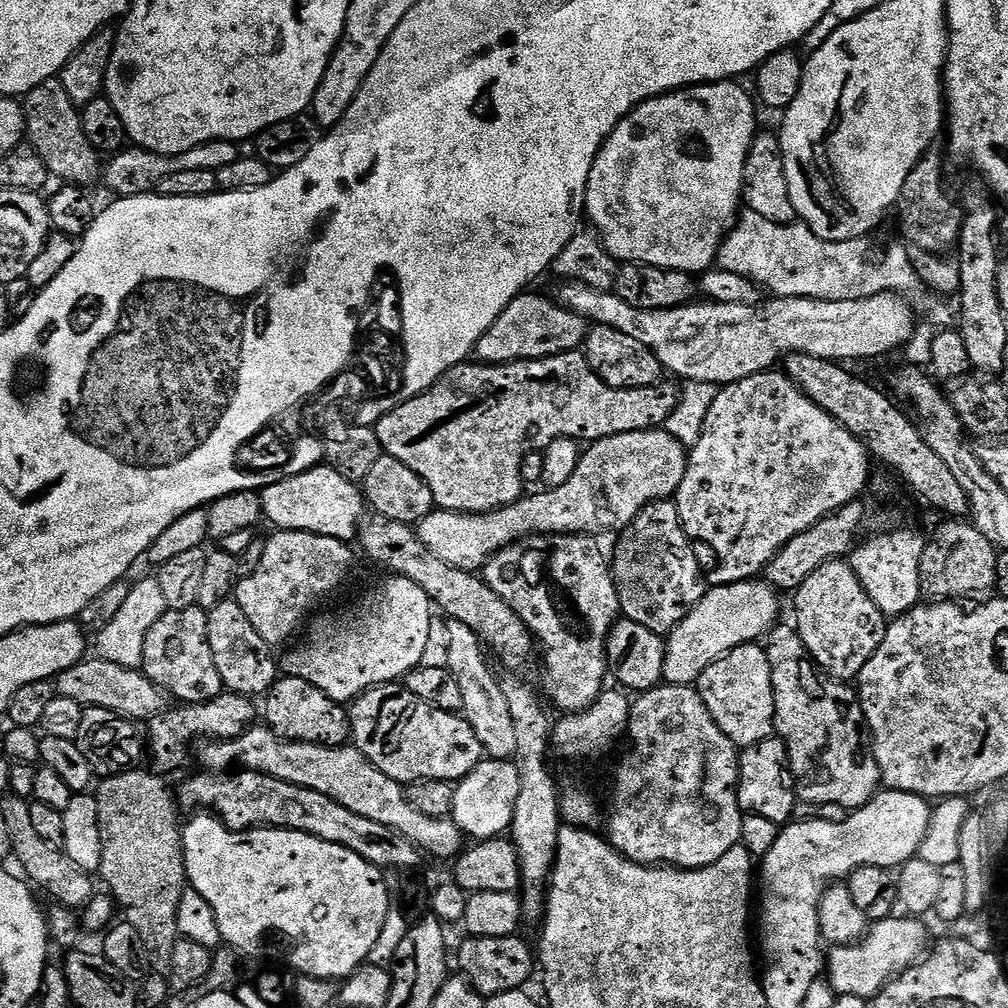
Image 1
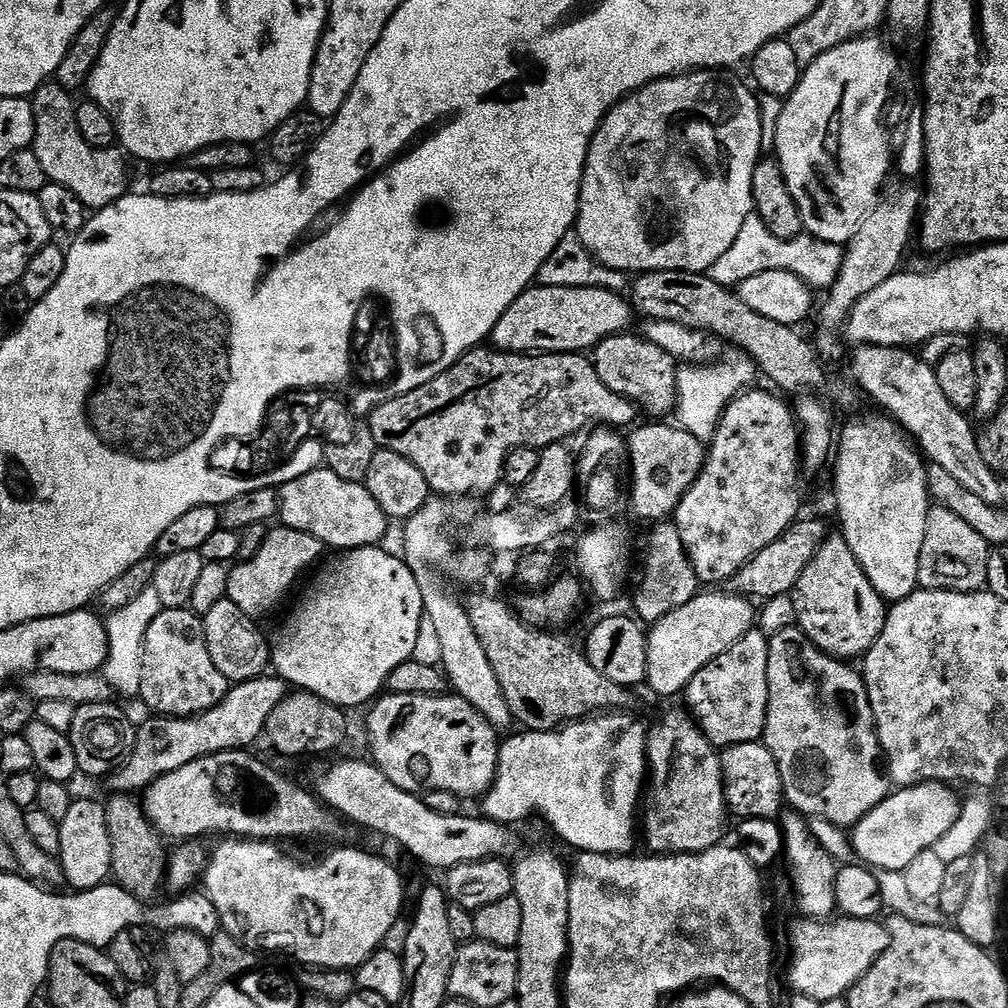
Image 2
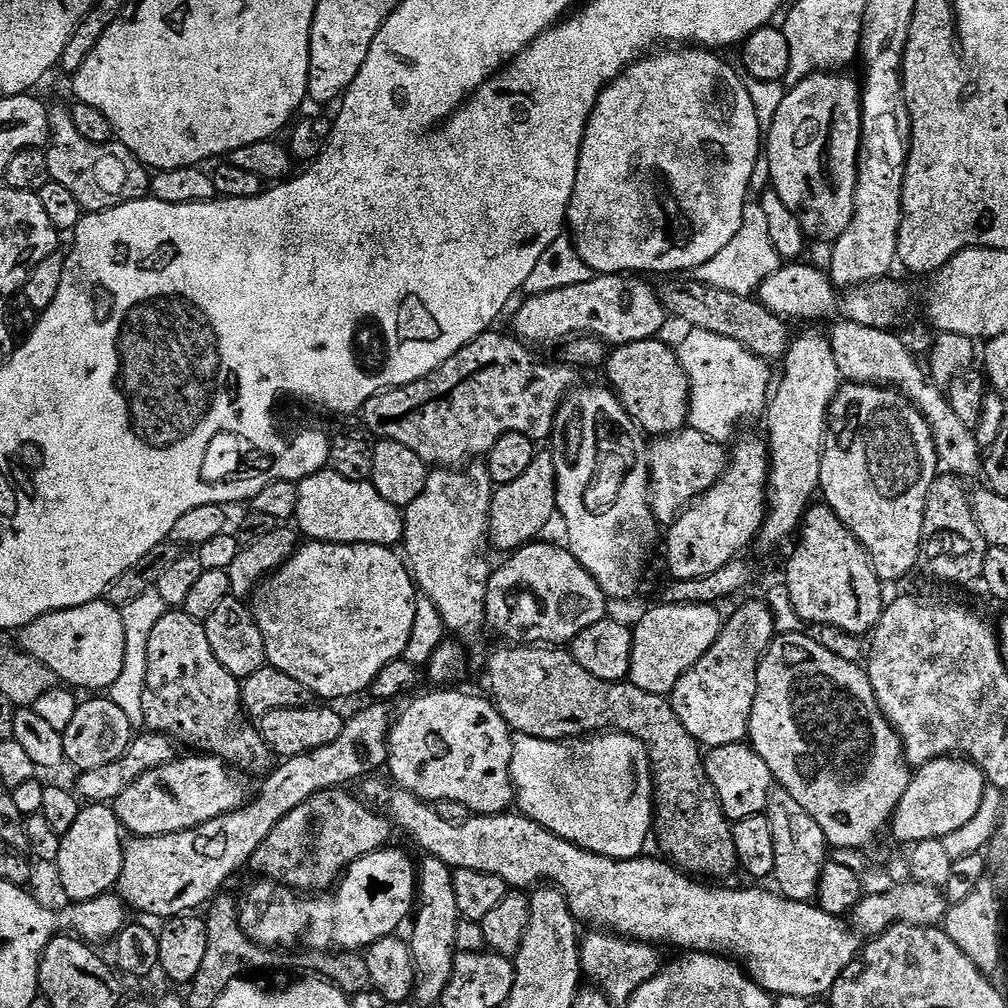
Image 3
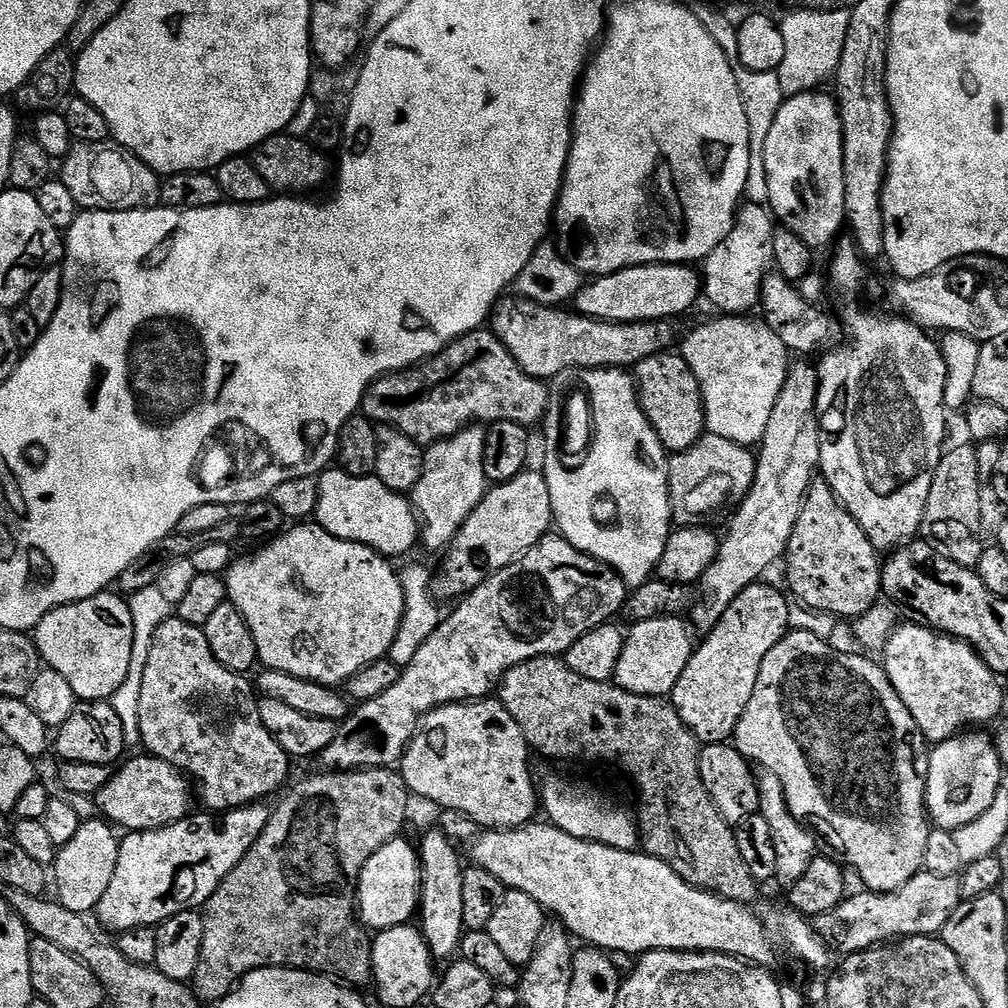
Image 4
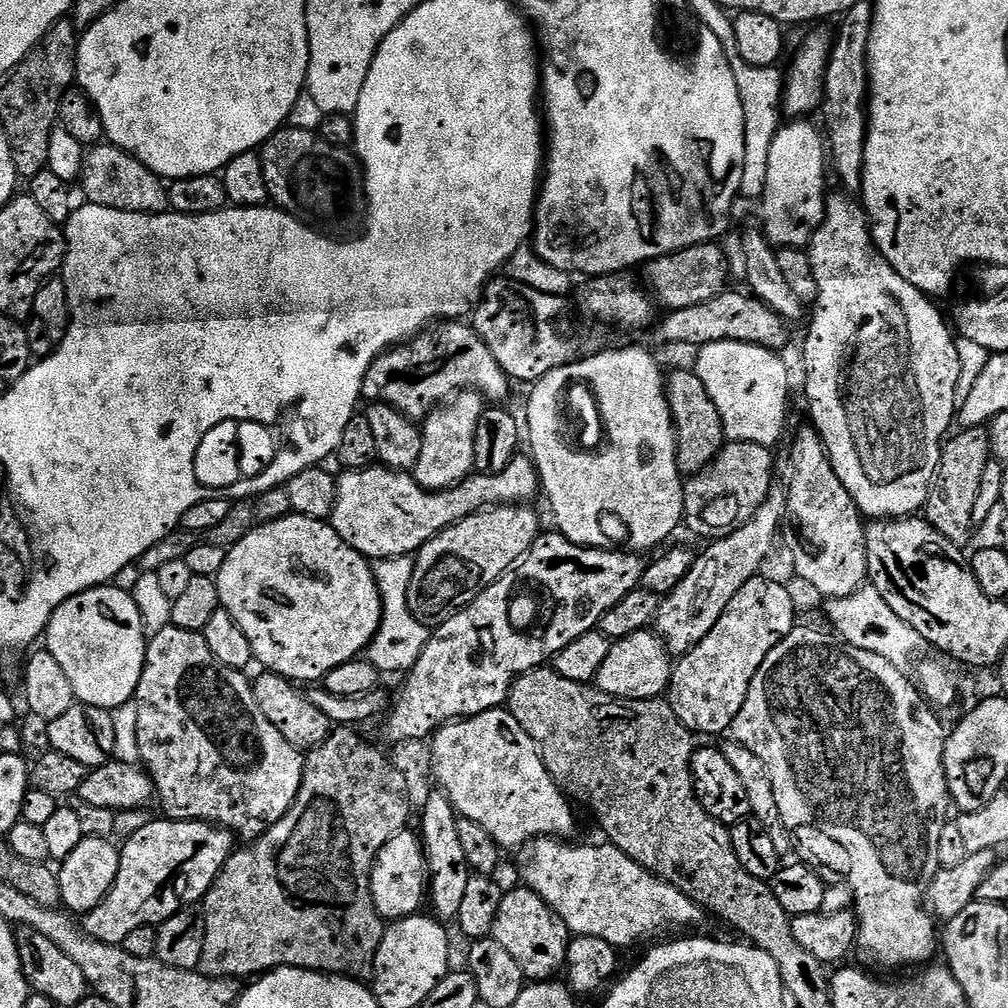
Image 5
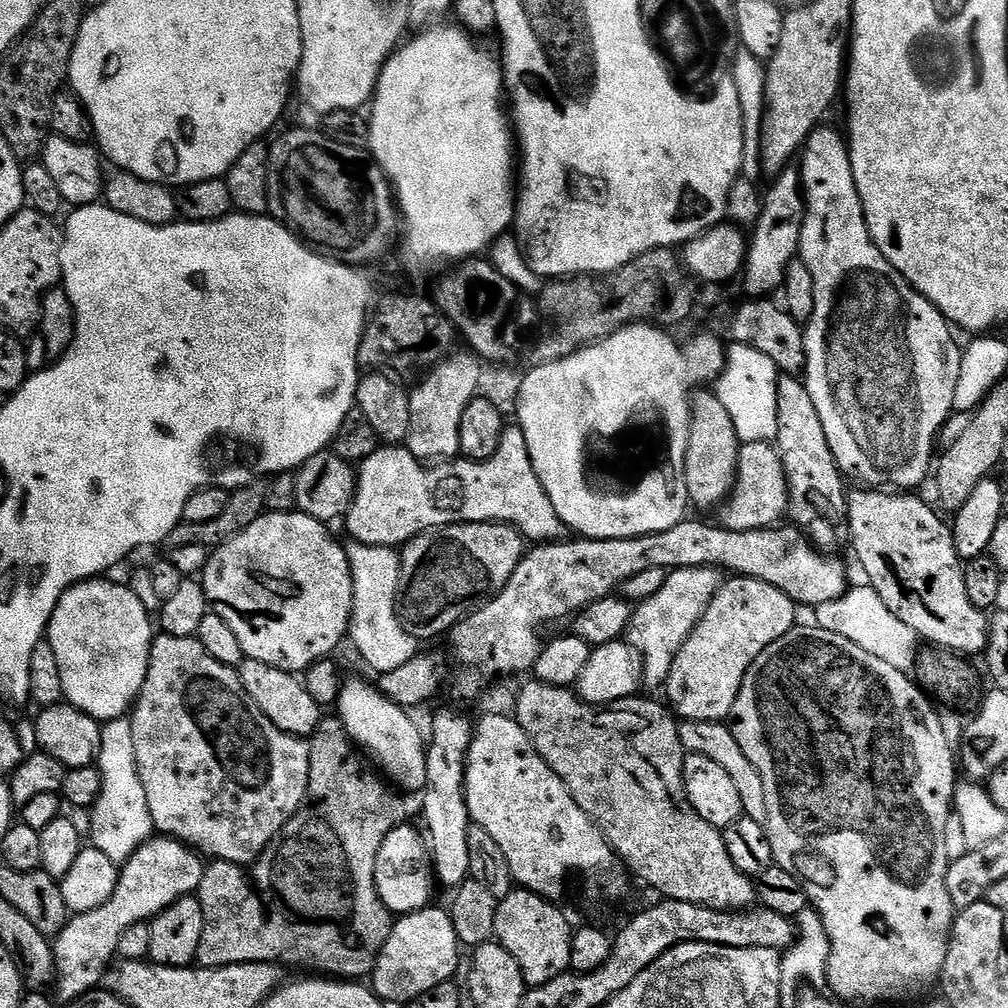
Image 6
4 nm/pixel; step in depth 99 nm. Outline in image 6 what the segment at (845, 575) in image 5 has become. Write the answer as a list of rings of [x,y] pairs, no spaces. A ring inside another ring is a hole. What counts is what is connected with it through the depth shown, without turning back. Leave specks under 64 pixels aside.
[[[787,374],[781,375],[778,382],[778,434],[775,441],[776,452],[782,458],[784,473],[788,479],[790,503],[788,516],[791,523],[799,528],[821,552],[839,553],[843,544],[849,543],[848,534],[848,492],[844,483],[846,477],[836,465],[830,442],[826,442],[826,430],[822,430],[822,418],[818,418],[818,409],[814,407],[814,398],[810,398],[808,386],[803,379]]]

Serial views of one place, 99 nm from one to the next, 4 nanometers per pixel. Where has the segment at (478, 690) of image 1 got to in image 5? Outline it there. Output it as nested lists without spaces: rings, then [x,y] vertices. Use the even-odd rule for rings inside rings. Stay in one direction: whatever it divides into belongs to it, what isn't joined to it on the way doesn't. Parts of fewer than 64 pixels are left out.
[[[465,390],[444,401],[439,408],[422,421],[422,454],[414,469],[416,481],[430,492],[442,492],[461,484],[473,475],[474,430],[478,430],[478,418],[482,418],[486,401],[479,392]]]

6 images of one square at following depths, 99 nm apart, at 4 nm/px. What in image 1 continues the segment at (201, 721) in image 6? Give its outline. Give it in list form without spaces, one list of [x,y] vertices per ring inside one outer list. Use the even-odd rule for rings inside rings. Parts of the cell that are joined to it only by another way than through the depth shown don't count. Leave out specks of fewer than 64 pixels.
[[[183,608],[182,610],[169,610],[164,613],[154,626],[150,626],[150,634],[146,634],[146,646],[144,647],[145,676],[161,688],[173,701],[181,705],[204,704],[207,700],[213,700],[225,691],[222,678],[218,674],[218,666],[214,666],[214,654],[210,654],[210,642],[208,641],[208,613],[203,608]]]

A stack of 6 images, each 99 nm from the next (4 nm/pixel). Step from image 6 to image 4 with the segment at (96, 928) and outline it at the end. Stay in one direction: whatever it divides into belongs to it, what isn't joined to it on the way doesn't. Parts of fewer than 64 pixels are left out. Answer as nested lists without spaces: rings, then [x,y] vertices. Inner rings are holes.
[[[264,802],[248,804],[244,808],[234,808],[219,814],[189,815],[183,820],[168,824],[165,828],[155,828],[145,832],[128,832],[120,840],[118,850],[118,866],[114,866],[114,878],[110,878],[110,887],[102,894],[102,902],[98,902],[94,916],[100,919],[99,927],[108,932],[119,934],[146,926],[159,926],[162,921],[169,920],[174,914],[189,911],[193,906],[203,906],[218,890],[218,886],[246,858],[250,846],[258,842],[262,830],[266,830],[270,815],[269,805]]]

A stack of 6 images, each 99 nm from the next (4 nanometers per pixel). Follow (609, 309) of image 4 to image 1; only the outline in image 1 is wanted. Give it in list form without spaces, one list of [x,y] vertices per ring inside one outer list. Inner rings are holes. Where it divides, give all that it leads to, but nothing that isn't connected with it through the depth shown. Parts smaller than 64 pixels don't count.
[[[528,290],[514,297],[510,306],[498,314],[498,318],[482,334],[474,349],[474,356],[482,364],[509,364],[511,360],[541,360],[547,356],[557,356],[563,352],[577,351],[588,334],[589,321],[583,316],[564,308],[555,299],[535,296]]]

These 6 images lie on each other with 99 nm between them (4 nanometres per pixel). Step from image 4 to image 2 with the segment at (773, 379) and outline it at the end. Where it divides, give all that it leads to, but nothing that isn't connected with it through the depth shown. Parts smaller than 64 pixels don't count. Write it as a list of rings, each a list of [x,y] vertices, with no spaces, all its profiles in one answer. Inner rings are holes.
[[[735,354],[720,360],[717,364],[712,362],[688,362],[676,373],[676,406],[674,420],[681,428],[685,428],[694,438],[711,442],[716,433],[718,422],[730,406],[730,402],[741,392],[747,392],[758,380],[758,369],[749,356]]]

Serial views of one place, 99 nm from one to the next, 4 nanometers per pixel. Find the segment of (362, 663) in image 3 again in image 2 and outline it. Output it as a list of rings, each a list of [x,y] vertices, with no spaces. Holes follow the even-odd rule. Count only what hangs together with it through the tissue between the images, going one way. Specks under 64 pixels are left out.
[[[373,546],[371,548],[350,548],[347,549],[337,560],[332,560],[316,577],[312,580],[312,585],[305,590],[300,596],[300,601],[292,608],[292,613],[288,616],[288,621],[280,628],[276,640],[270,644],[270,664],[274,669],[275,675],[284,680],[293,689],[309,692],[310,694],[318,694],[318,698],[326,698],[326,702],[330,702],[334,706],[345,710],[353,710],[352,708],[363,709],[365,706],[371,705],[385,691],[390,674],[398,666],[402,666],[402,662],[412,659],[414,654],[414,645],[418,642],[418,630],[420,623],[424,621],[424,603],[422,602],[422,590],[418,586],[418,582],[414,578],[414,574],[410,570],[407,560],[396,556],[392,552],[387,552],[384,546]]]

